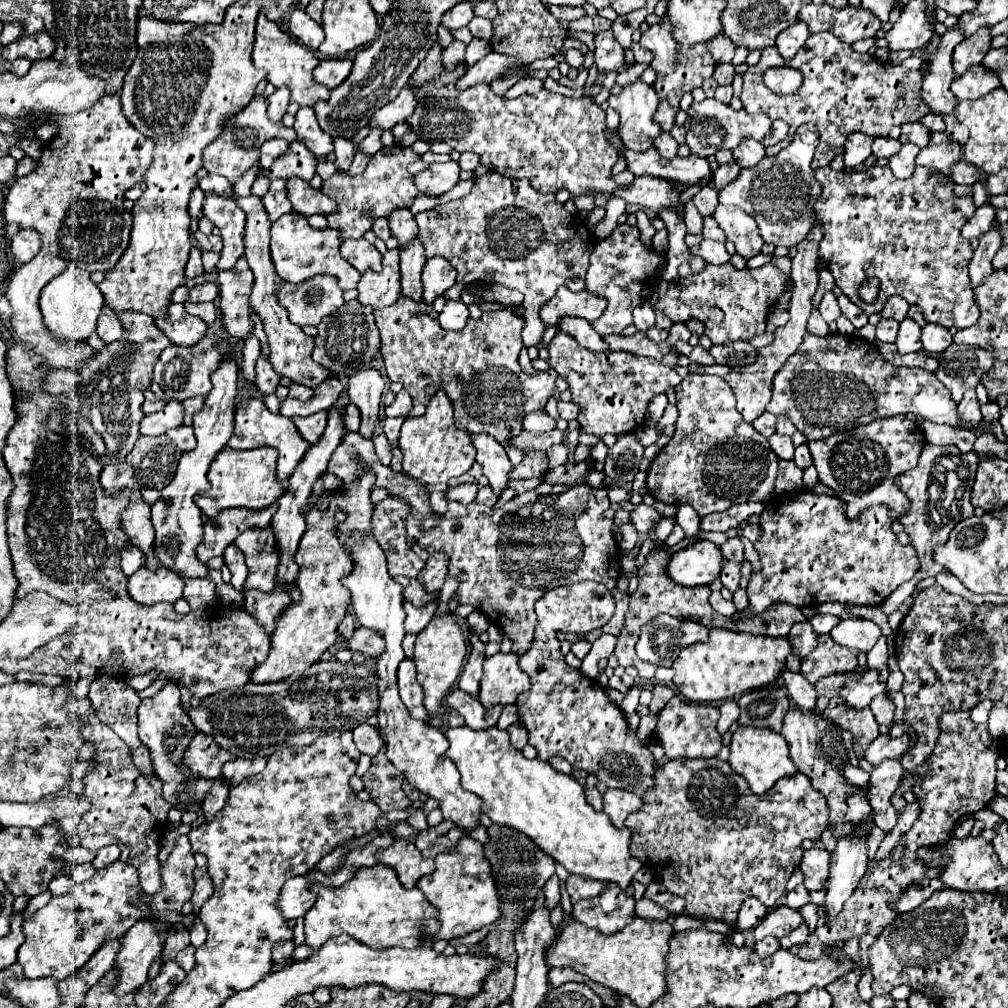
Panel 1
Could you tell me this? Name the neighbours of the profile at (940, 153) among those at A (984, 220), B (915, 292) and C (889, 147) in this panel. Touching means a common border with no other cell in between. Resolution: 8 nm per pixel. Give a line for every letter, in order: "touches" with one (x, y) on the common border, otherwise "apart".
A: apart
B: touches (933, 169)
C: apart

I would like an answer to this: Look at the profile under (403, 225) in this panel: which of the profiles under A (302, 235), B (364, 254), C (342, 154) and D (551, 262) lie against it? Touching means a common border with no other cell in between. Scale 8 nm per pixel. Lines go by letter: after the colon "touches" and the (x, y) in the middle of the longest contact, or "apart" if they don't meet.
A: apart
B: apart
C: apart
D: touches (417, 226)

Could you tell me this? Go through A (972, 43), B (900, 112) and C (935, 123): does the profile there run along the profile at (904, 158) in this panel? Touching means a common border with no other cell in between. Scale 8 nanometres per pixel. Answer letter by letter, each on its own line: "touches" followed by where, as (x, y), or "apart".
A: apart
B: apart
C: apart

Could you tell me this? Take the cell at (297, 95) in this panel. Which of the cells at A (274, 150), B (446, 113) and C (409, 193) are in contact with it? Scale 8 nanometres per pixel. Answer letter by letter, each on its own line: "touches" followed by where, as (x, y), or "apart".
A: apart
B: apart
C: apart

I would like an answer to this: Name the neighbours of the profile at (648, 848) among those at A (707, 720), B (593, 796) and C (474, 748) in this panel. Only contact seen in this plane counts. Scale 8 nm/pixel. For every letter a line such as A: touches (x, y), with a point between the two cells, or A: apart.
A: touches (694, 757)
B: apart
C: touches (629, 845)

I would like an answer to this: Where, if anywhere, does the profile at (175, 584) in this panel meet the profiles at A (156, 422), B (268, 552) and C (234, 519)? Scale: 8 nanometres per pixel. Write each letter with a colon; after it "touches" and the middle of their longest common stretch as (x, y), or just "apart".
A: apart
B: apart
C: apart

